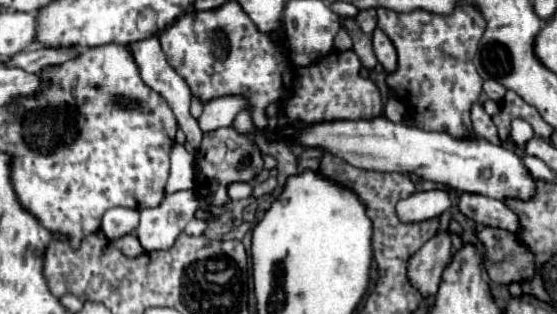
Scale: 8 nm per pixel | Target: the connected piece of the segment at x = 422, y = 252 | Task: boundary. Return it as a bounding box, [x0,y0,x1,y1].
[409,232,451,298]

